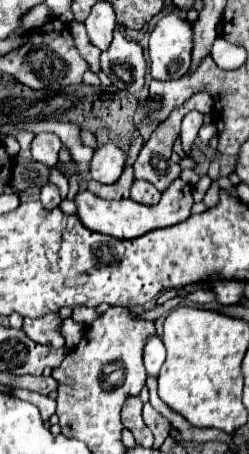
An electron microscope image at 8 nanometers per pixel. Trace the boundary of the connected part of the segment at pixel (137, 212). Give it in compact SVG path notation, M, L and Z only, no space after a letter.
M177 178L163 192L161 202L155 206L137 204L131 198L129 200L103 200L103 198L91 194L89 190L79 192L75 198L75 204L77 204L77 216L81 218L81 222L89 230L101 232L107 236L111 234L113 238L119 238L119 240L133 240L133 238L139 238L141 234L151 232L151 230L175 226L175 224L187 220L191 216L191 206L193 206L193 188L189 184L185 184L181 178Z

